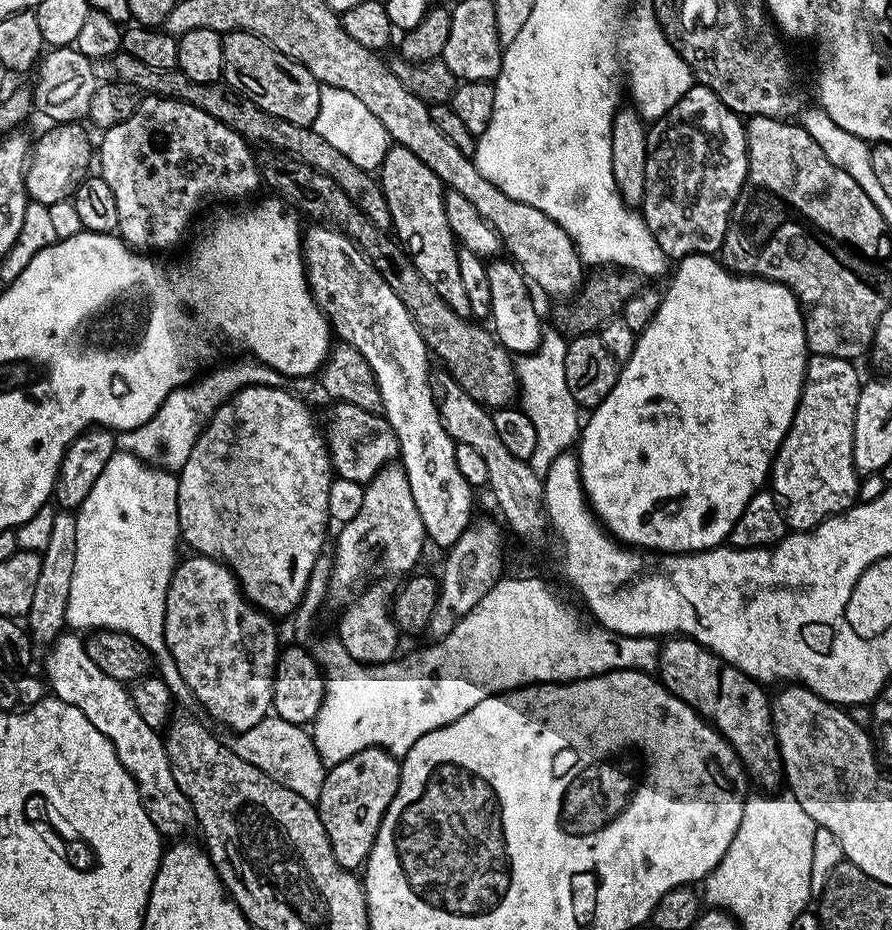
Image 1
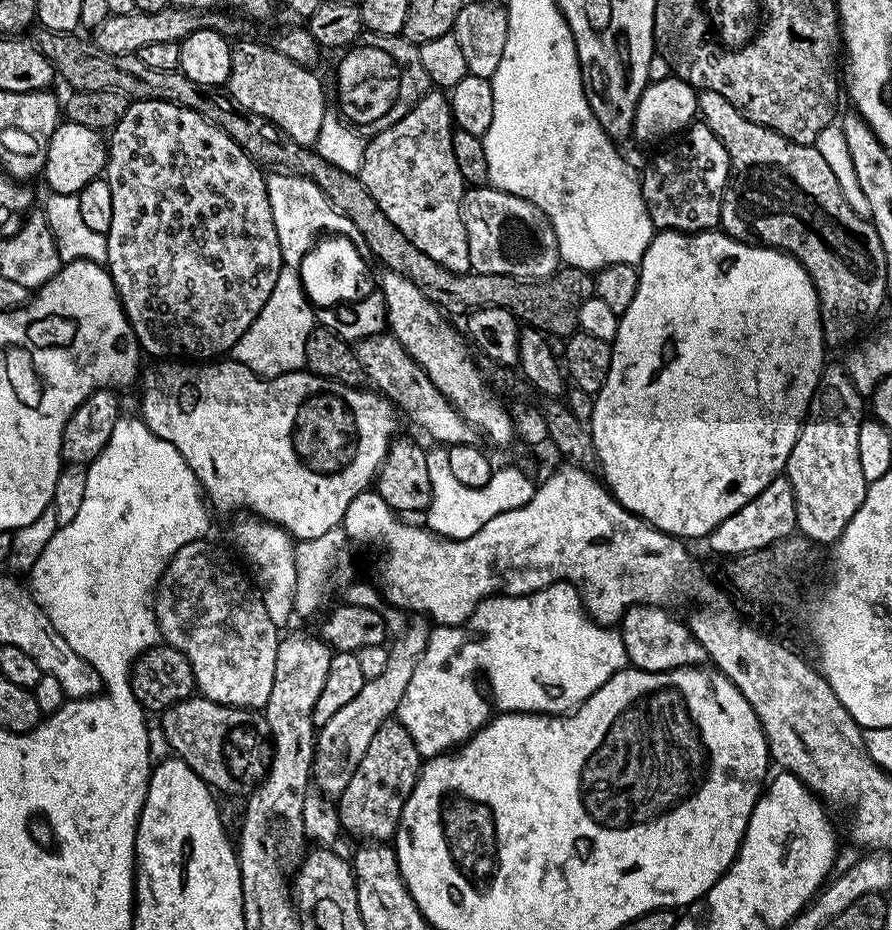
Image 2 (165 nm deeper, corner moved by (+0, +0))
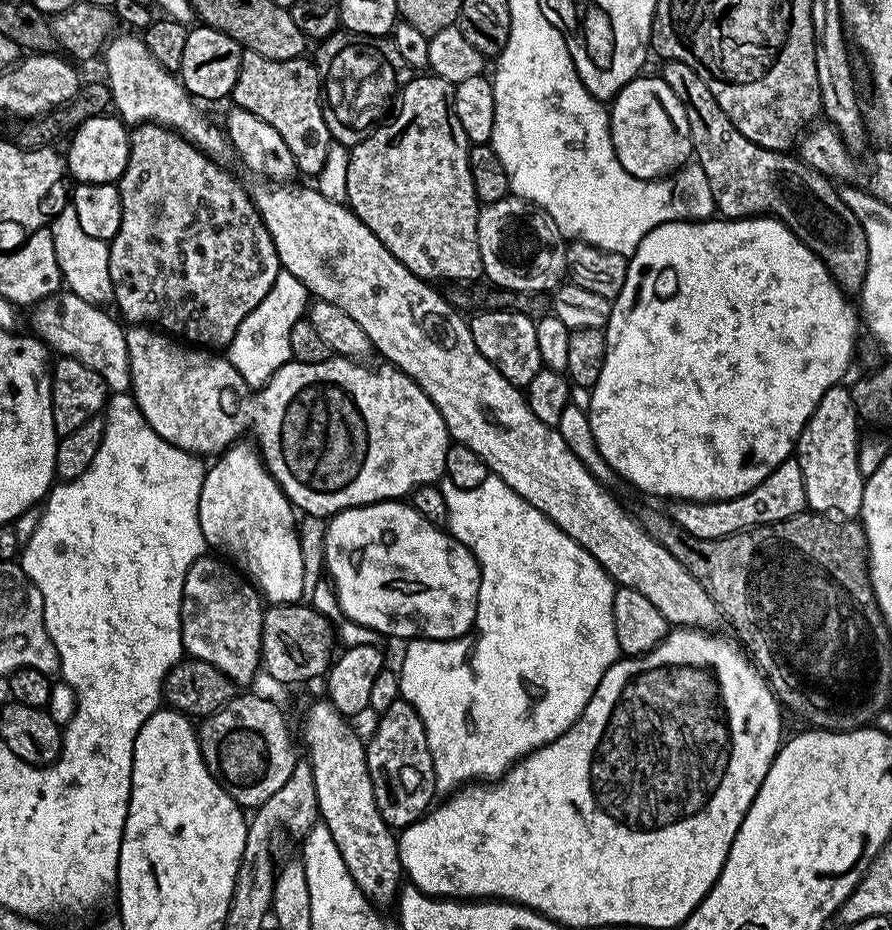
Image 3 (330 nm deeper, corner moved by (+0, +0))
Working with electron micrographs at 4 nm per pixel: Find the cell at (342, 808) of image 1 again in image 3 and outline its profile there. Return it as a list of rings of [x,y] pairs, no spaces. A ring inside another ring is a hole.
[[[397,698],[386,711],[379,713],[376,729],[372,732],[372,741],[367,741],[368,769],[370,782],[374,782],[374,798],[382,818],[393,830],[409,828],[415,820],[421,819],[433,807],[432,795],[437,795],[434,762],[430,758],[430,746],[426,742],[426,726],[422,726],[422,718],[410,702]]]

